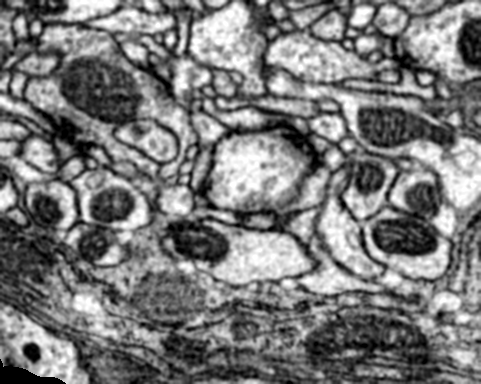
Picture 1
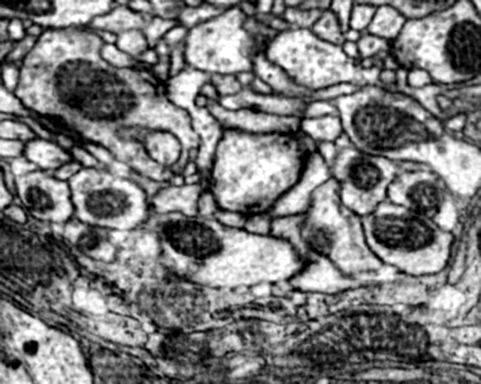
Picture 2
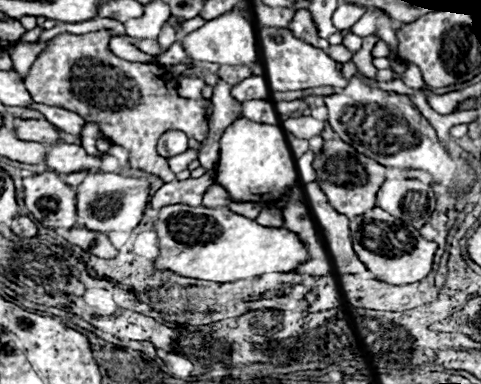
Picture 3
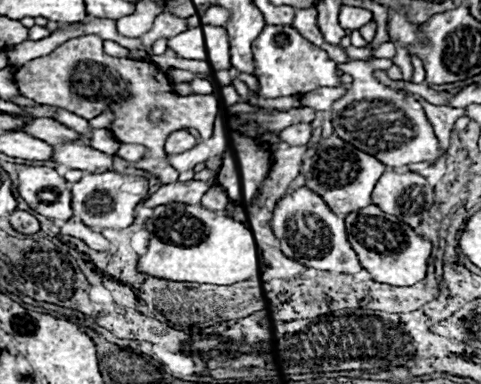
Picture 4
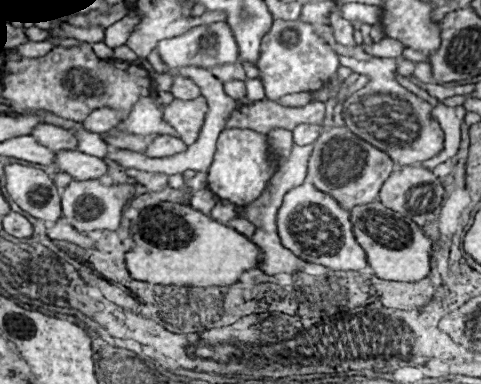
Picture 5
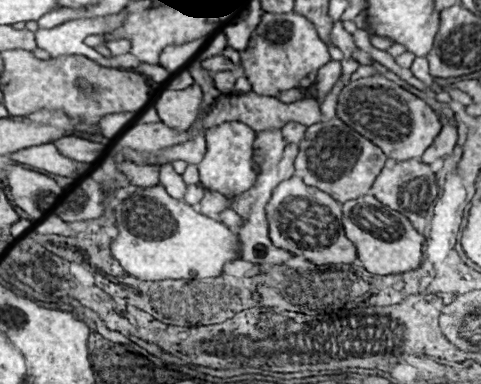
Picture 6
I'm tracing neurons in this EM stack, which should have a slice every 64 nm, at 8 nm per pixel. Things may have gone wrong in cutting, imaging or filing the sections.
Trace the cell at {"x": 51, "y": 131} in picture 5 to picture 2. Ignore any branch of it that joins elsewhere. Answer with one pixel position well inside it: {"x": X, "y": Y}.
{"x": 8, "y": 129}

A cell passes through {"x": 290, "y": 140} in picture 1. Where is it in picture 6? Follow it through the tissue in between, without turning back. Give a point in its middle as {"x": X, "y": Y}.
{"x": 228, "y": 168}

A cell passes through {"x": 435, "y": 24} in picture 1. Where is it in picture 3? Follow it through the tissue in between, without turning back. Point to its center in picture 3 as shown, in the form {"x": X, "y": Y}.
{"x": 449, "y": 45}

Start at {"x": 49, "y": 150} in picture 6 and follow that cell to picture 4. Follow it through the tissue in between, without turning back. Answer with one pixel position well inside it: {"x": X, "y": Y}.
{"x": 16, "y": 144}

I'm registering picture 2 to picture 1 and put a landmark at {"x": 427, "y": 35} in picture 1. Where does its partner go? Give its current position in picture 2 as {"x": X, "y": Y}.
{"x": 420, "y": 37}

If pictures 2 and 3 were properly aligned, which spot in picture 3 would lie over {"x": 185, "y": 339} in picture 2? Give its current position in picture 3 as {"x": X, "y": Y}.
{"x": 191, "y": 332}

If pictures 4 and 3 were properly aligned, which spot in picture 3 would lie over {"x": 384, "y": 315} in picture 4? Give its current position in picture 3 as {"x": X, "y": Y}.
{"x": 379, "y": 314}

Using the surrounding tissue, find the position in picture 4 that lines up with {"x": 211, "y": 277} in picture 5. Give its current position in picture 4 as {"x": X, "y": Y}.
{"x": 218, "y": 275}

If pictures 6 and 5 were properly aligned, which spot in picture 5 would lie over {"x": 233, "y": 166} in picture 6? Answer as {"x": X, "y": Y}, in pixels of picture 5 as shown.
{"x": 242, "y": 173}

